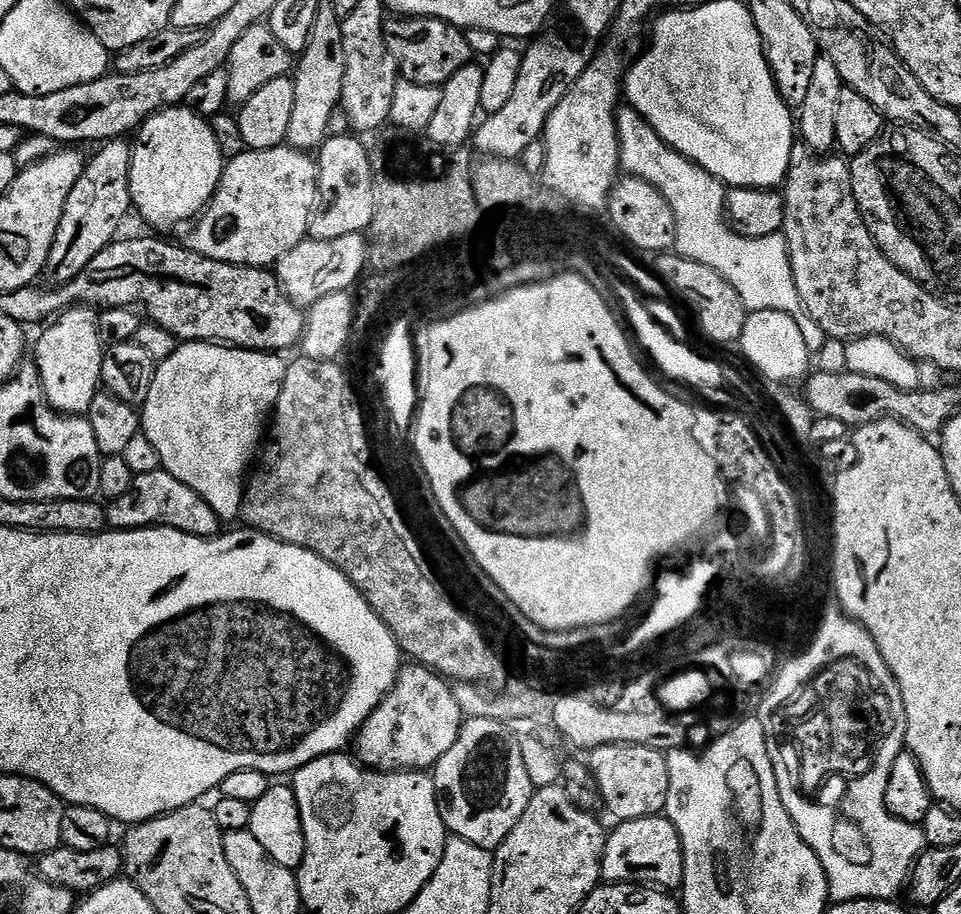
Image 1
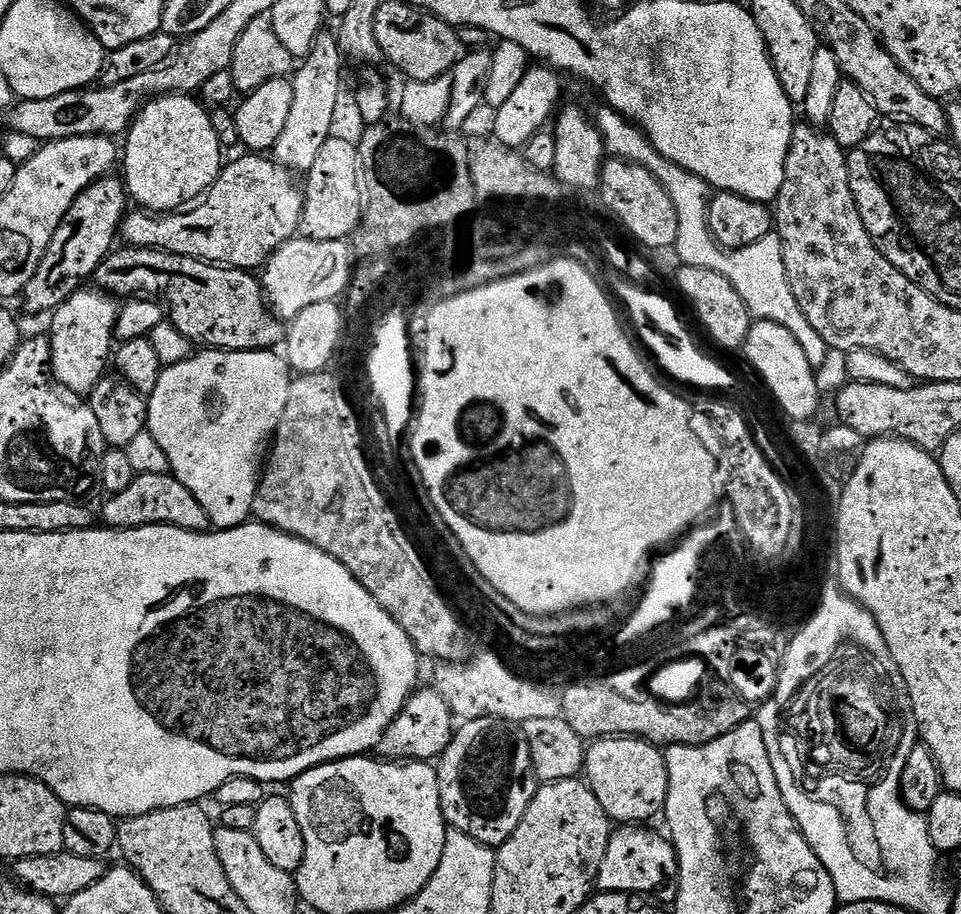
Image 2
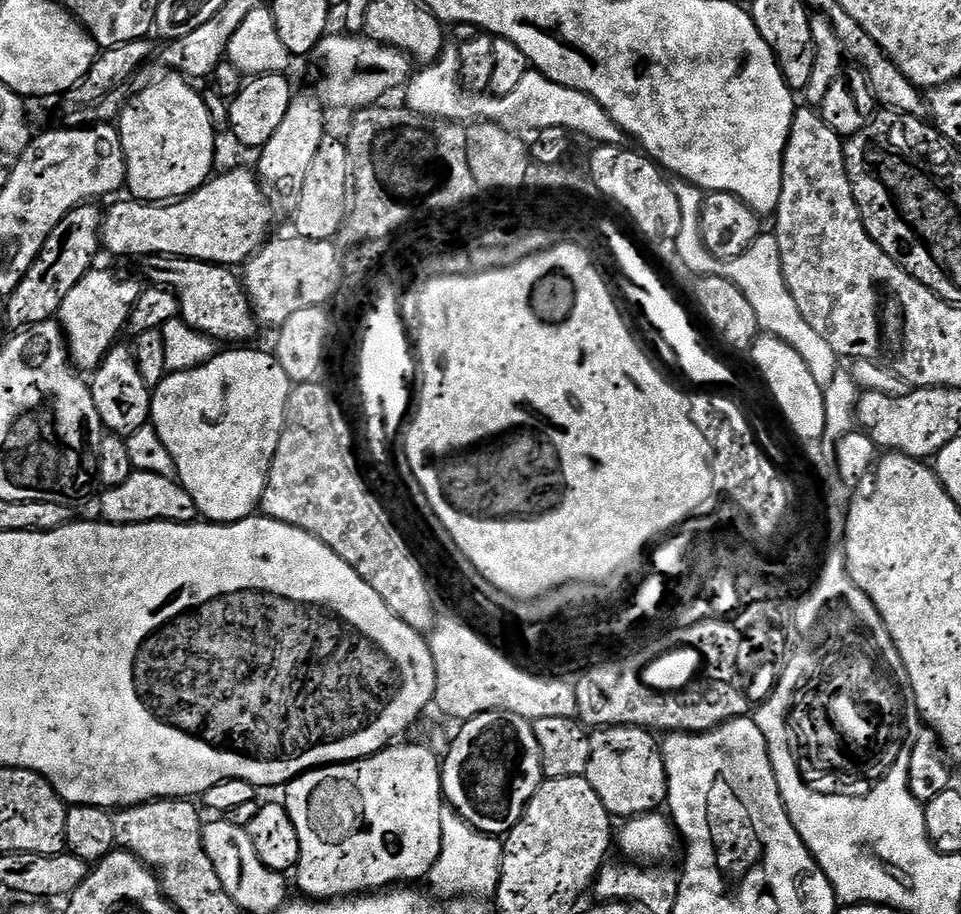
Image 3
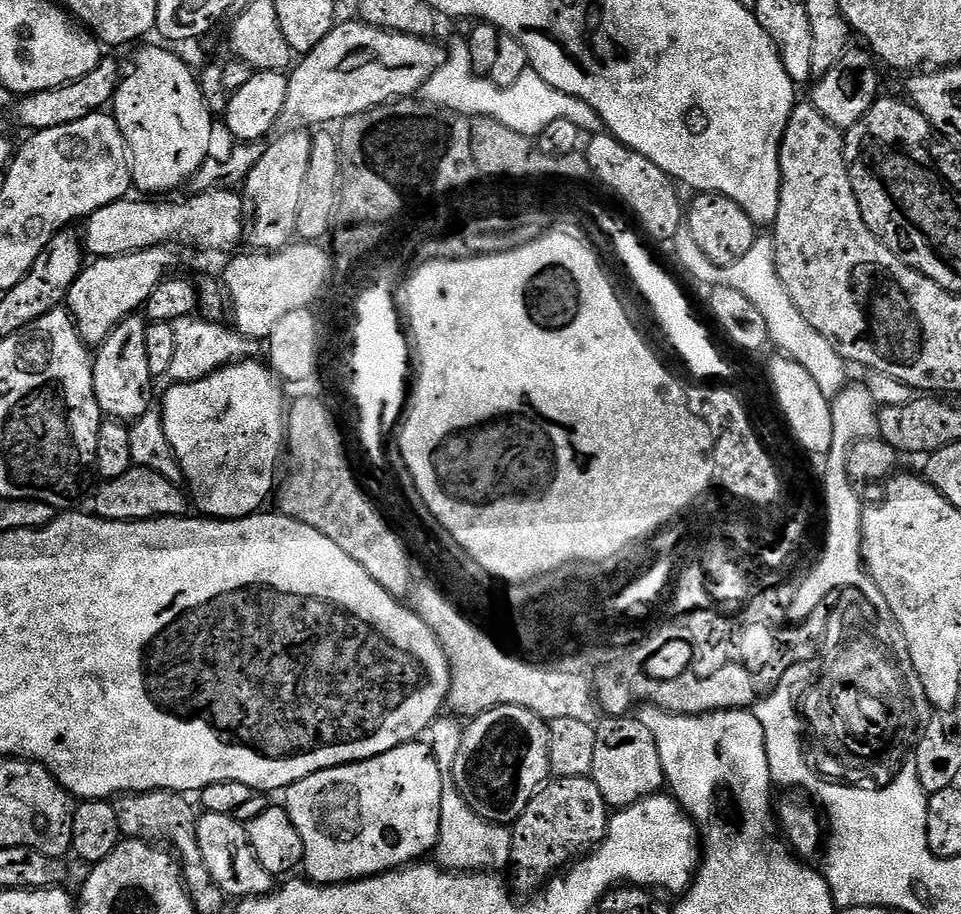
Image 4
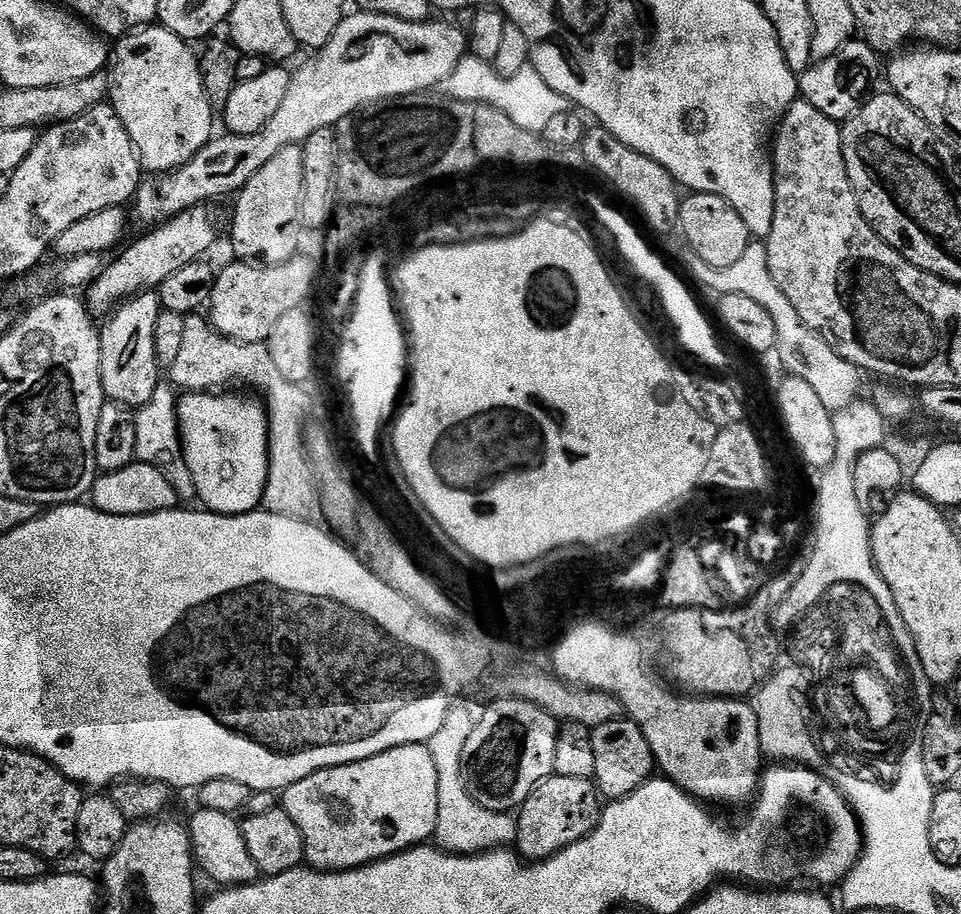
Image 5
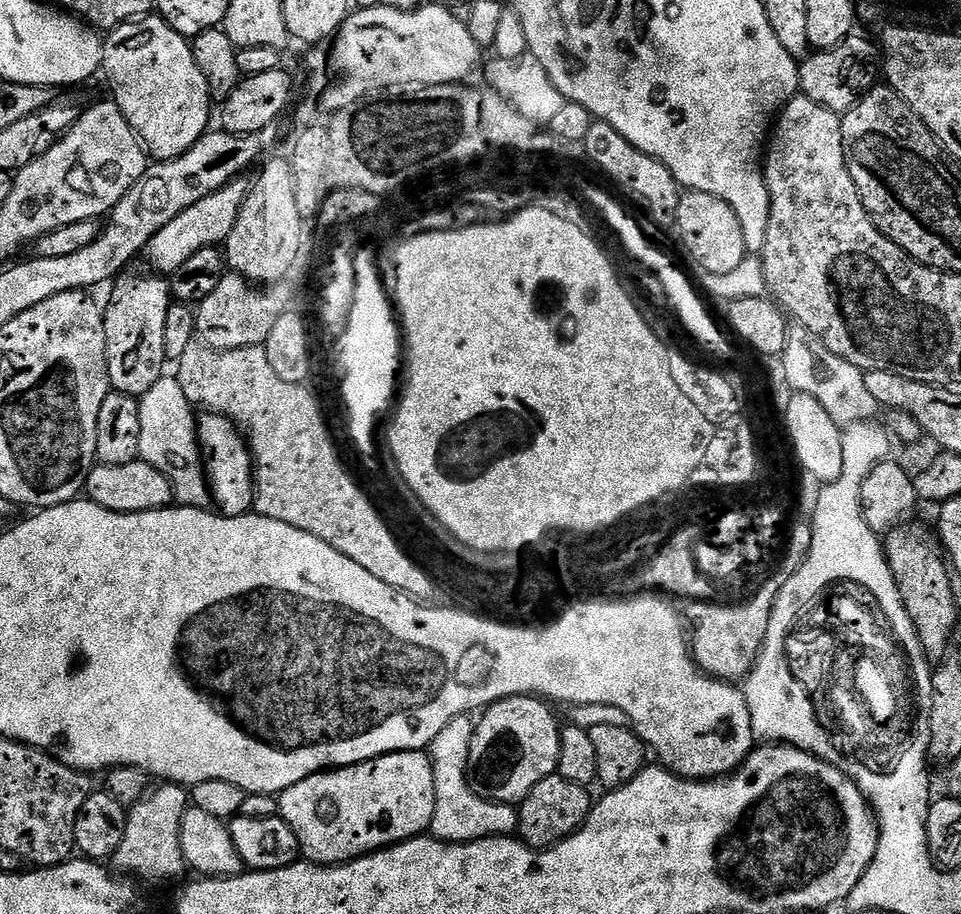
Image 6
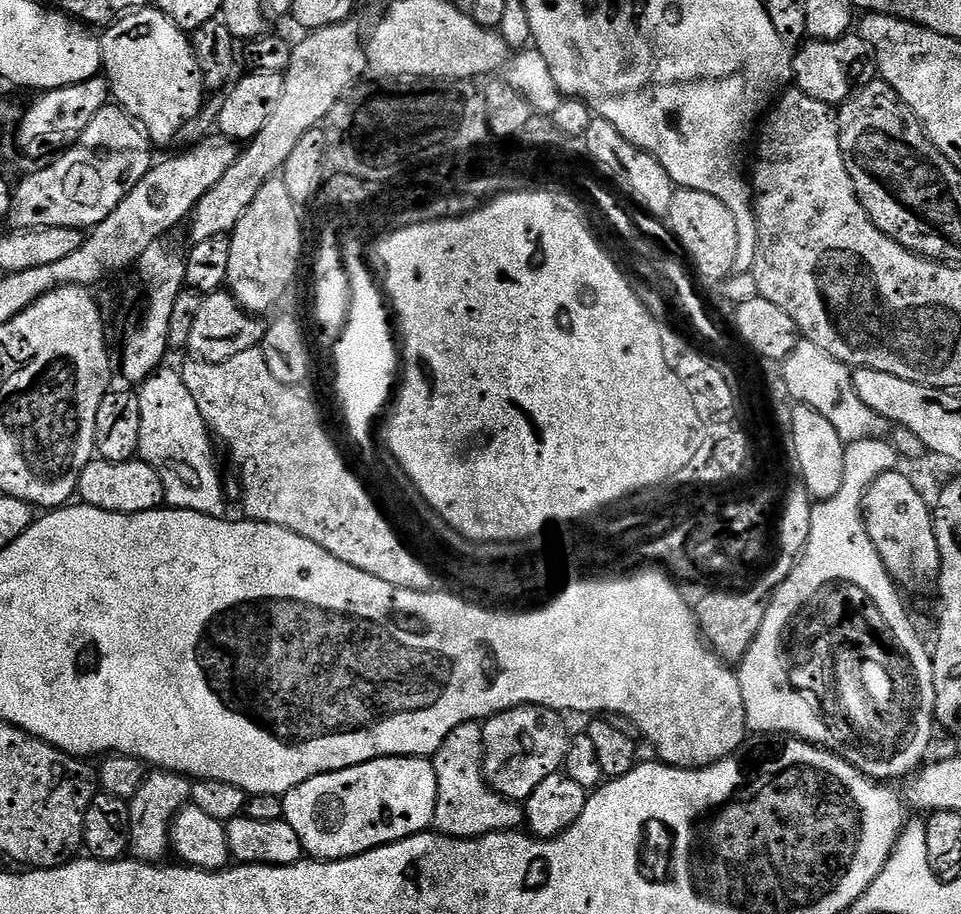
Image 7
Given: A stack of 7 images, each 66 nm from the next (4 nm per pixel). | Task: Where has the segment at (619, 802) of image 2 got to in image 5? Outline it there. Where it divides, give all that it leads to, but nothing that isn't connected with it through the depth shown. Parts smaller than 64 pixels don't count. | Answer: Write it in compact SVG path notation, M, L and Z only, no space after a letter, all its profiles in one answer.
M623 718L605 722L602 726L591 729L591 734L594 750L594 783L597 792L605 801L620 800L653 779L658 765L650 750L650 742L646 742L646 734L642 734L642 730L634 721Z

